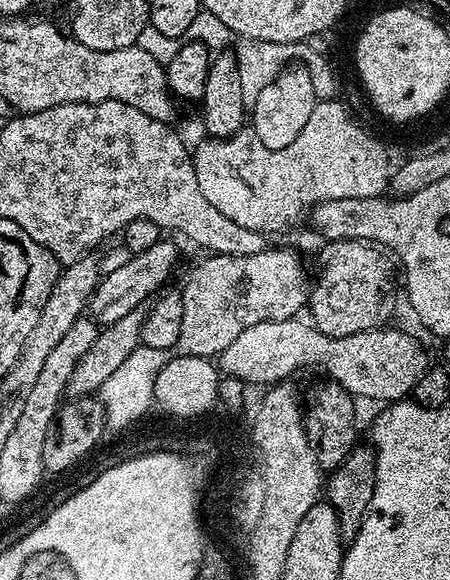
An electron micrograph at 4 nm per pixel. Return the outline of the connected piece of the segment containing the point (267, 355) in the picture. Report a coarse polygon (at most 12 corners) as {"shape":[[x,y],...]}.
{"shape":[[295,317],[216,359],[268,387],[317,365],[353,397],[403,400],[430,367],[400,329],[330,337]]}

